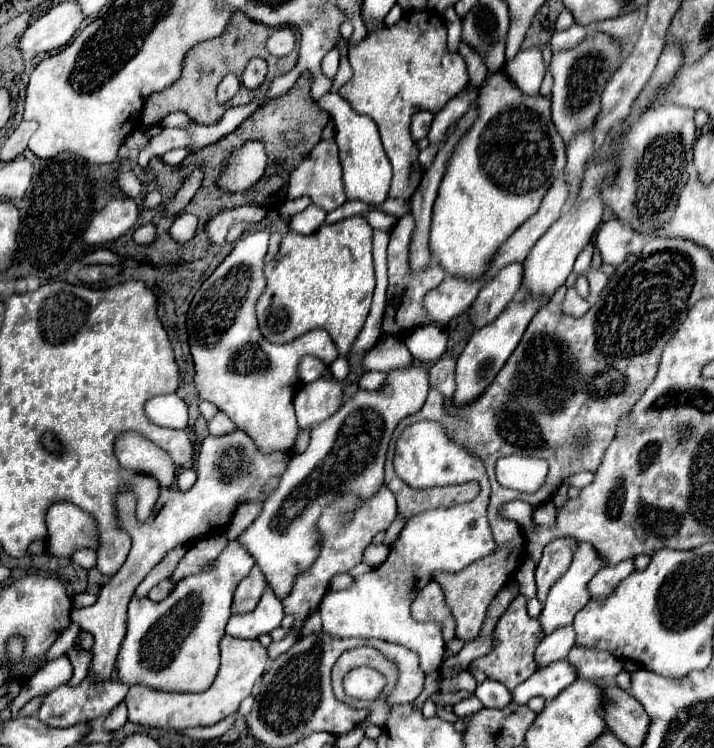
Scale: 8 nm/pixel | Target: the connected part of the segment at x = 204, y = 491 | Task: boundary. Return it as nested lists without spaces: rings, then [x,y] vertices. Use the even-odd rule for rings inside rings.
[[[234,430],[224,436],[206,436],[198,458],[196,458],[196,474],[198,480],[188,492],[170,490],[160,486],[158,502],[154,504],[152,514],[144,524],[138,524],[132,536],[132,548],[124,566],[110,578],[110,582],[100,590],[98,600],[94,606],[88,608],[74,608],[72,622],[76,622],[82,630],[94,636],[92,644],[92,662],[88,674],[94,676],[94,682],[106,682],[112,678],[116,656],[120,644],[126,636],[126,608],[136,590],[136,586],[148,576],[148,572],[158,566],[164,556],[176,548],[186,546],[194,540],[212,536],[212,530],[226,530],[232,522],[234,510],[240,504],[260,502],[264,494],[264,486],[270,478],[282,476],[286,464],[292,460],[292,452],[270,452],[264,454],[250,436],[242,430]]]

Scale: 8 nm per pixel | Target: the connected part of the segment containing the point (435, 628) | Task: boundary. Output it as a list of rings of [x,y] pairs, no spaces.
[[[488,476],[480,478],[480,494],[466,502],[466,504],[456,504],[452,508],[434,508],[434,510],[426,510],[422,514],[412,516],[402,532],[396,536],[396,540],[390,546],[388,558],[372,568],[370,572],[354,578],[354,584],[346,590],[338,590],[338,592],[328,592],[320,604],[320,614],[324,616],[324,632],[336,638],[352,638],[352,636],[360,636],[360,638],[382,638],[386,642],[394,642],[394,644],[402,644],[408,650],[416,652],[420,656],[420,668],[430,674],[436,672],[442,664],[444,658],[444,638],[442,638],[442,626],[436,622],[428,622],[418,624],[410,617],[410,604],[418,592],[418,588],[422,588],[424,584],[428,584],[430,580],[434,580],[436,572],[460,572],[462,568],[466,568],[468,564],[488,556],[490,552],[494,552],[496,544],[494,544],[494,536],[490,532],[490,522],[488,522],[488,504],[490,504],[490,482]]]

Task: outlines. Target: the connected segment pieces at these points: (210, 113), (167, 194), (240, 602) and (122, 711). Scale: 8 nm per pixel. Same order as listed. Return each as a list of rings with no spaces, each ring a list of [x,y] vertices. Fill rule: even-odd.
[[[236,12],[226,28],[226,32],[220,36],[220,38],[214,38],[214,40],[208,40],[208,42],[202,42],[202,44],[196,44],[186,60],[184,60],[184,70],[182,70],[182,76],[176,84],[172,84],[170,88],[162,90],[162,92],[154,92],[148,96],[146,104],[144,104],[144,110],[142,110],[142,122],[146,126],[156,126],[160,124],[170,112],[176,112],[176,110],[182,110],[186,112],[196,124],[214,124],[218,122],[224,112],[232,106],[244,106],[252,100],[258,100],[258,98],[264,98],[266,92],[268,92],[268,86],[270,82],[276,78],[276,76],[282,76],[286,72],[290,72],[296,62],[298,62],[298,50],[294,50],[288,58],[274,58],[268,50],[266,50],[266,38],[274,32],[274,28],[270,26],[264,26],[264,24],[258,24],[258,22],[252,22],[246,14],[242,12]],[[256,56],[262,56],[266,62],[268,62],[268,76],[266,76],[266,82],[260,86],[260,90],[248,90],[248,88],[240,88],[238,94],[228,102],[228,104],[218,104],[216,102],[216,88],[218,84],[222,82],[222,78],[226,74],[236,74],[236,76],[242,76],[246,64],[256,58]]]
[[[152,160],[152,162],[156,162],[156,178],[160,178],[160,190],[158,192],[162,194],[164,200],[174,198],[182,186],[182,166],[172,168],[172,166],[164,164],[162,160]]]
[[[254,564],[254,568],[250,570],[250,574],[238,584],[238,588],[236,588],[236,592],[234,592],[232,614],[252,612],[252,610],[256,608],[258,600],[262,598],[266,586],[268,586],[268,582],[266,582],[262,570],[258,568],[258,564]]]
[[[120,702],[104,720],[104,730],[106,732],[116,732],[120,730],[124,724],[128,722],[128,716],[126,716],[126,704]]]

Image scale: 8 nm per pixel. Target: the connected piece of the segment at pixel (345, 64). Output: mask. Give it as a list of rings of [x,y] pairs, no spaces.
[[[344,56],[344,58],[340,60],[340,68],[338,68],[338,74],[336,74],[336,78],[334,78],[332,90],[338,90],[338,88],[340,88],[342,84],[346,84],[350,78],[352,78],[352,68],[350,68],[350,62],[348,62],[348,56]]]

